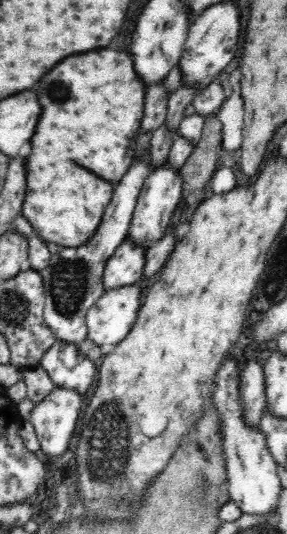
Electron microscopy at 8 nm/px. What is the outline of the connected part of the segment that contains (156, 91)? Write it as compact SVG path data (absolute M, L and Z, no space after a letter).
M164 81L146 88L144 115L141 118L140 134L154 133L164 126L167 118L167 101Z

